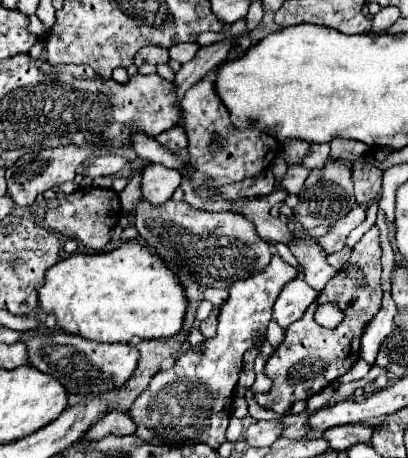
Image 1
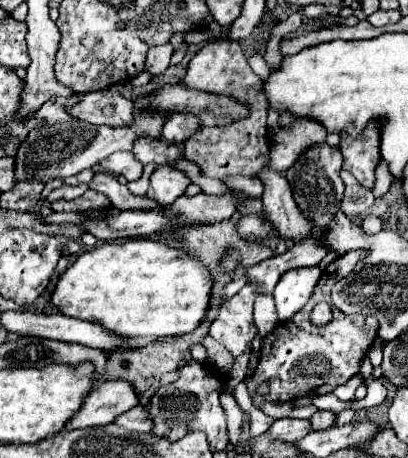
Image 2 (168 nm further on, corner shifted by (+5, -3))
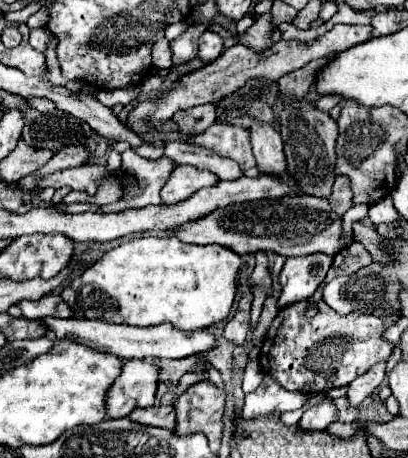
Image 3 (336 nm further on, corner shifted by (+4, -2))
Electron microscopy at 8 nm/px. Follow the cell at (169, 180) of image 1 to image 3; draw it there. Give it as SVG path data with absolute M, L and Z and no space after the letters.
M177 166L167 184L161 188L161 200L163 204L177 204L181 200L187 200L191 194L195 194L201 188L209 188L219 184L219 176L207 170L197 170L191 166Z

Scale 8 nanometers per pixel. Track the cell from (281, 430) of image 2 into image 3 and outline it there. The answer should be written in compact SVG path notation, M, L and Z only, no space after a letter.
M327 398L321 404L305 410L299 426L301 426L301 430L325 430L333 422L337 422L337 408Z

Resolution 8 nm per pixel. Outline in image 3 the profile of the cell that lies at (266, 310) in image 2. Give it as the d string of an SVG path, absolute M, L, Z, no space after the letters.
M265 252L257 254L257 266L251 276L251 286L255 286L255 284L261 284L271 294L271 274L269 274L269 260L267 260Z

